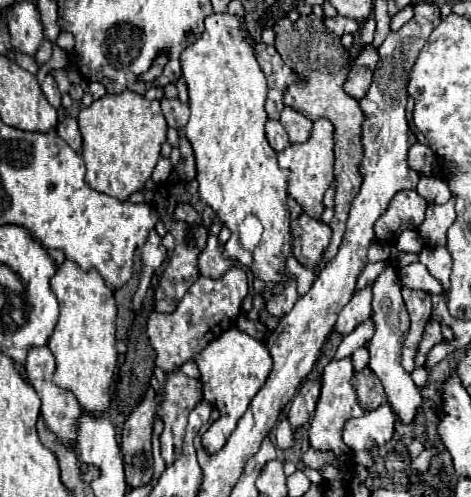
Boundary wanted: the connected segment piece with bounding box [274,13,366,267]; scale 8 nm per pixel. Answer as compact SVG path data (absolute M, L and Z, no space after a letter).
M314 13L300 17L296 23L292 23L288 17L278 19L278 23L274 25L274 33L276 33L276 49L280 53L280 57L286 61L286 65L290 65L298 75L302 75L306 81L302 85L292 85L286 95L284 95L284 105L300 111L302 115L306 115L312 121L318 121L320 117L326 117L332 121L334 125L334 155L336 155L336 165L334 165L334 175L336 175L336 205L334 205L334 221L330 223L332 227L332 239L330 245L326 249L326 257L322 267L334 257L334 253L340 247L344 229L346 229L346 221L348 221L348 211L350 205L354 201L354 197L360 191L362 185L362 175L360 175L360 165L362 165L362 123L364 123L364 113L360 109L358 99L354 99L352 95L348 95L344 91L344 83L348 81L348 73L352 67L352 59L350 53L342 47L340 37L336 37L334 33L330 33L324 25L324 21L320 17L316 17Z

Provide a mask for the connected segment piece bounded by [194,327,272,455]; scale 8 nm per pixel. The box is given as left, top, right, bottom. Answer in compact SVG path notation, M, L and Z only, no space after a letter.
M232 327L226 333L222 333L216 341L212 341L204 351L200 351L194 357L194 361L200 369L202 399L208 401L210 405L214 405L220 411L220 417L202 435L204 451L214 455L224 447L226 439L234 431L234 425L246 413L248 403L258 393L258 389L264 385L266 377L270 375L272 357L270 357L268 347L262 341L256 341L248 333Z

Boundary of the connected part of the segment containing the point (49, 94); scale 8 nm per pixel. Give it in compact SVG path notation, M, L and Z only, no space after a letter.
M46 75L46 79L44 79L44 83L42 83L42 91L44 91L44 95L46 95L46 99L48 99L48 103L52 105L52 107L60 107L60 91L58 91L58 87L56 87L56 81L54 81L54 77L52 75Z

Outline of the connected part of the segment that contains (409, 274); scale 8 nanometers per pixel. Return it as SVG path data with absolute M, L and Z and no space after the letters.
M412 263L412 265L398 269L396 283L400 287L420 289L420 291L426 291L426 293L444 293L442 285L428 273L428 269L422 263Z

